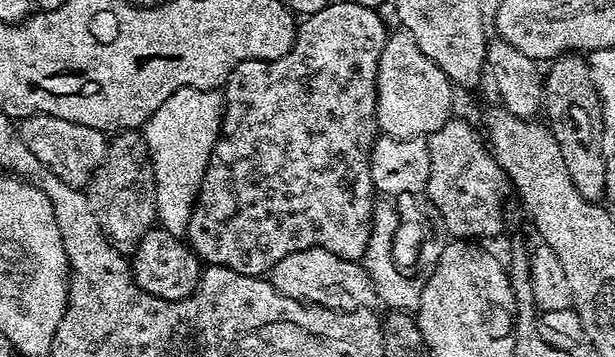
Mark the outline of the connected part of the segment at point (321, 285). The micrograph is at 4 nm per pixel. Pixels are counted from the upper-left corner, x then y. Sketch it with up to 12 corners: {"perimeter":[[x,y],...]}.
{"perimeter":[[317,246],[282,256],[282,296],[331,310],[378,302],[360,262]]}

